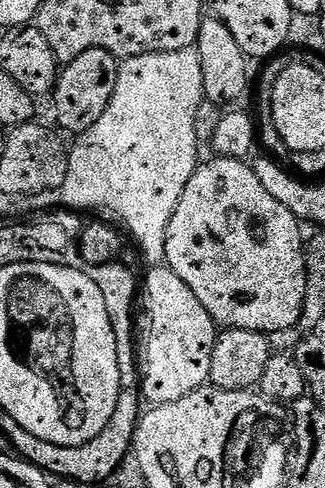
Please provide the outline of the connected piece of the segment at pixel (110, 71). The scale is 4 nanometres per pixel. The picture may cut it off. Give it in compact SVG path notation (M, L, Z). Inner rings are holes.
M103 49L85 51L62 66L53 90L55 121L60 130L68 129L71 135L78 135L94 130L103 121L103 112L105 107L109 107L113 87L117 83L119 67L116 57Z

